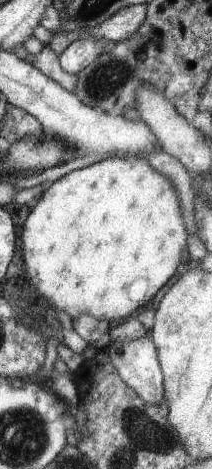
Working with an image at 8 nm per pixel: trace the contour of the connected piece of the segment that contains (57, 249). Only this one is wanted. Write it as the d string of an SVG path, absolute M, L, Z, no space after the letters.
M135 155L127 158L109 157L90 167L71 171L55 182L51 182L50 187L41 193L37 203L29 211L22 226L21 239L26 279L40 297L48 301L50 306L56 307L58 313L67 313L73 320L82 314L88 314L96 319L106 320L111 324L118 319L124 320L124 317L128 317L136 309L148 305L148 301L158 293L158 289L164 287L172 279L172 275L176 273L180 257L182 257L182 249L187 246L186 228L174 186L167 177L158 173L146 161Z

